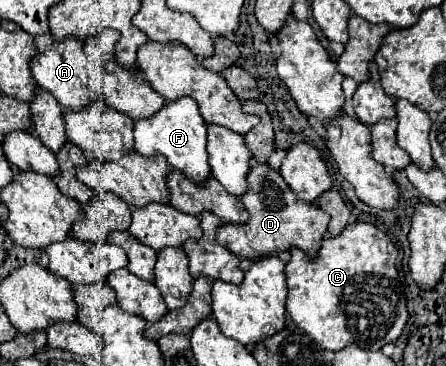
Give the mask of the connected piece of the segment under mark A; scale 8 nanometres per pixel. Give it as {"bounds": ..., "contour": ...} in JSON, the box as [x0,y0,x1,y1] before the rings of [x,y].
{"bounds":[30,36,104,110],"contour":[[[66,36],[64,40],[52,40],[52,46],[44,52],[38,50],[36,56],[32,56],[30,60],[30,72],[34,76],[34,80],[38,82],[38,86],[46,92],[50,92],[62,106],[76,110],[76,108],[84,108],[90,100],[98,100],[104,98],[100,92],[96,92],[88,82],[88,74],[86,74],[86,56],[84,56],[84,44],[74,38],[74,36]]]}

